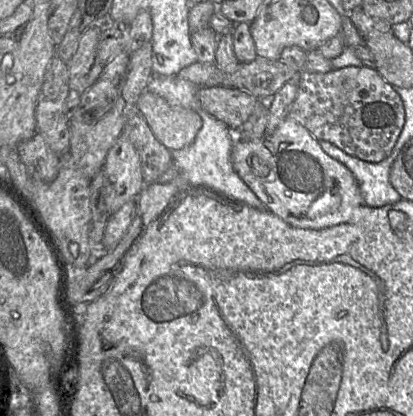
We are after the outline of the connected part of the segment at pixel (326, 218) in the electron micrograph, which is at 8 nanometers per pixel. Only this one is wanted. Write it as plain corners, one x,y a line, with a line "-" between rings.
290,117
284,119
272,134
265,135
263,139
245,141
239,138
235,138
231,151
231,162
235,172
260,199
265,208
284,220
289,225
296,228
319,230
326,227
332,227
339,224
356,221
359,218
359,213
362,207
366,205
361,195
357,181
351,171
345,165
326,154
321,148
319,141
304,126
291,119

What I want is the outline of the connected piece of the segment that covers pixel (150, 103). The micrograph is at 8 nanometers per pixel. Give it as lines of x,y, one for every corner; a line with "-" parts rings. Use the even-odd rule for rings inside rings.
146,89
138,98
137,109
156,138
171,151
190,145
202,126
197,112
171,105

